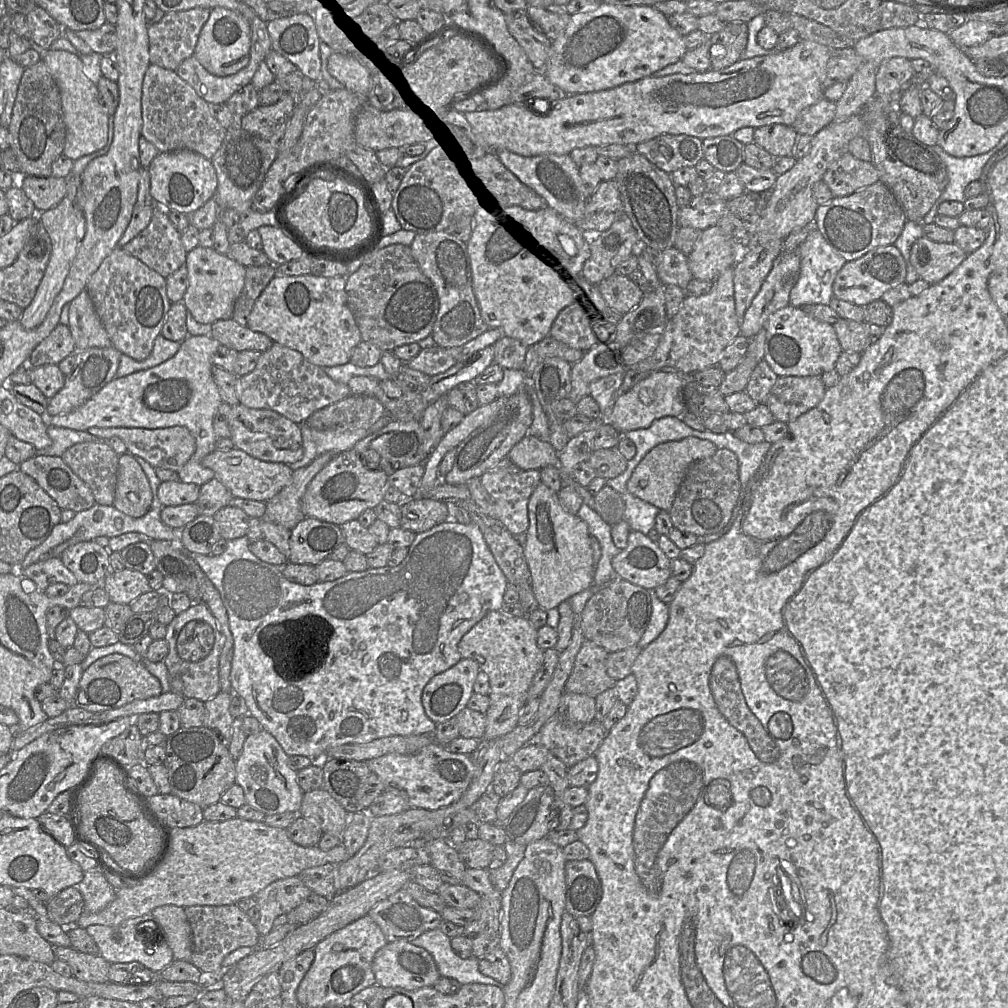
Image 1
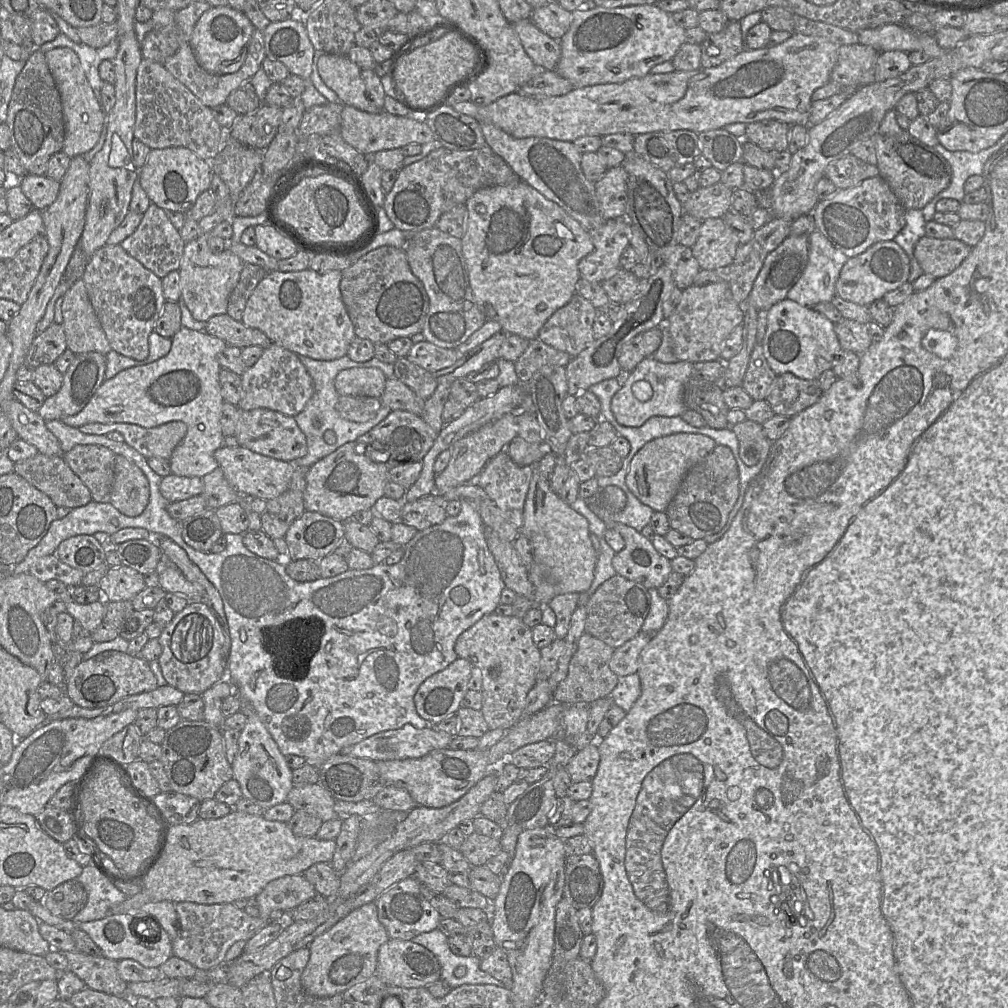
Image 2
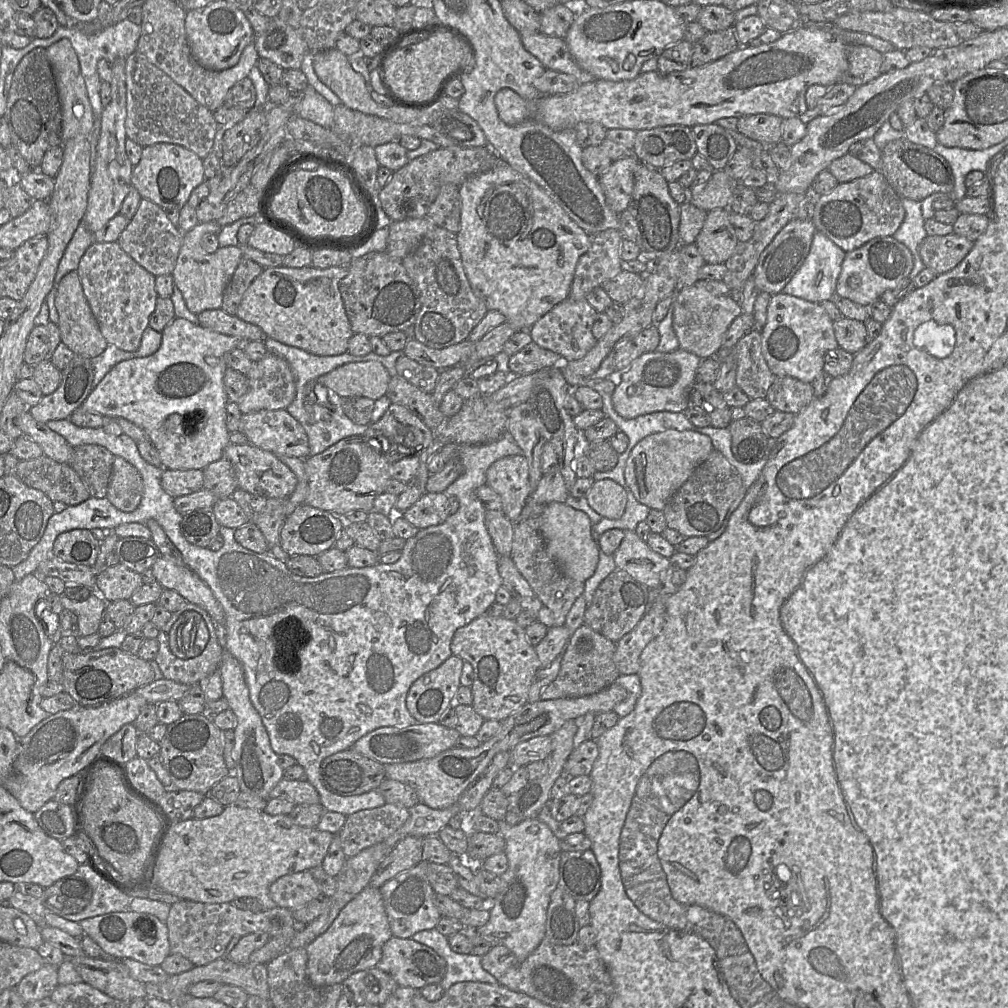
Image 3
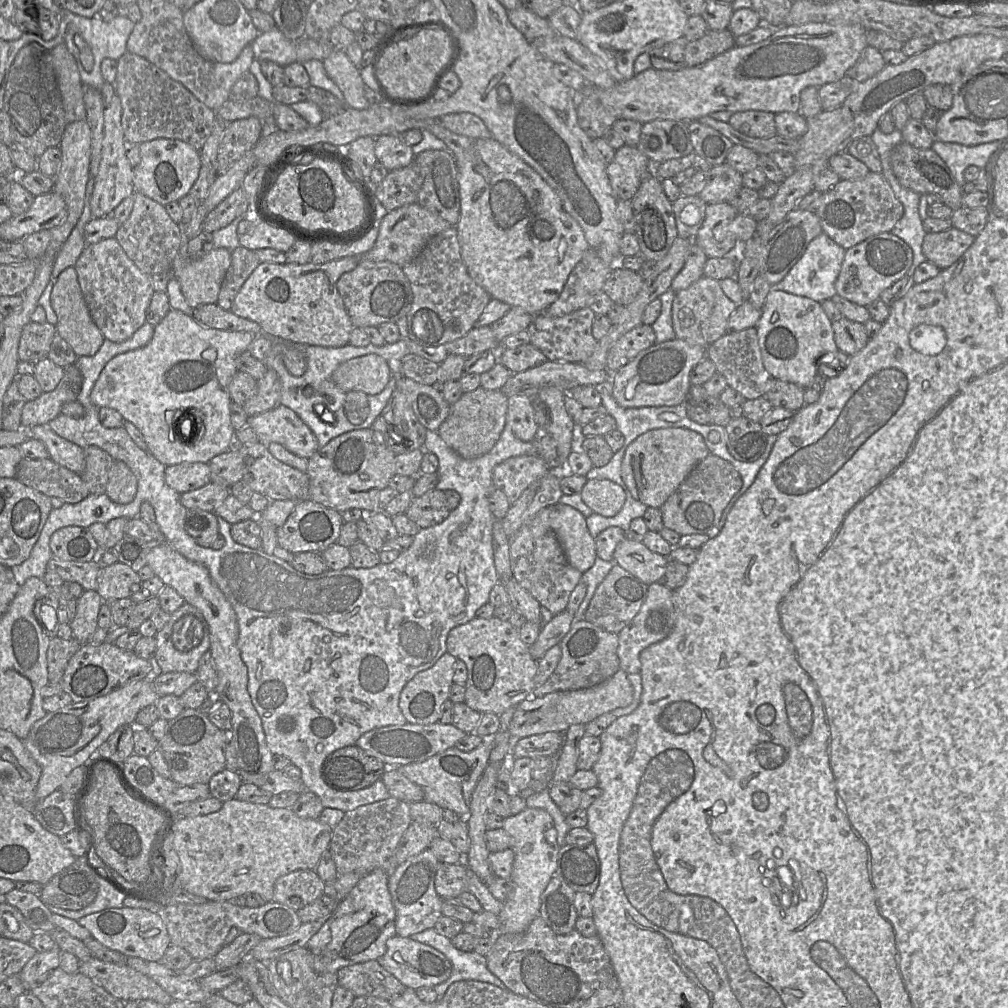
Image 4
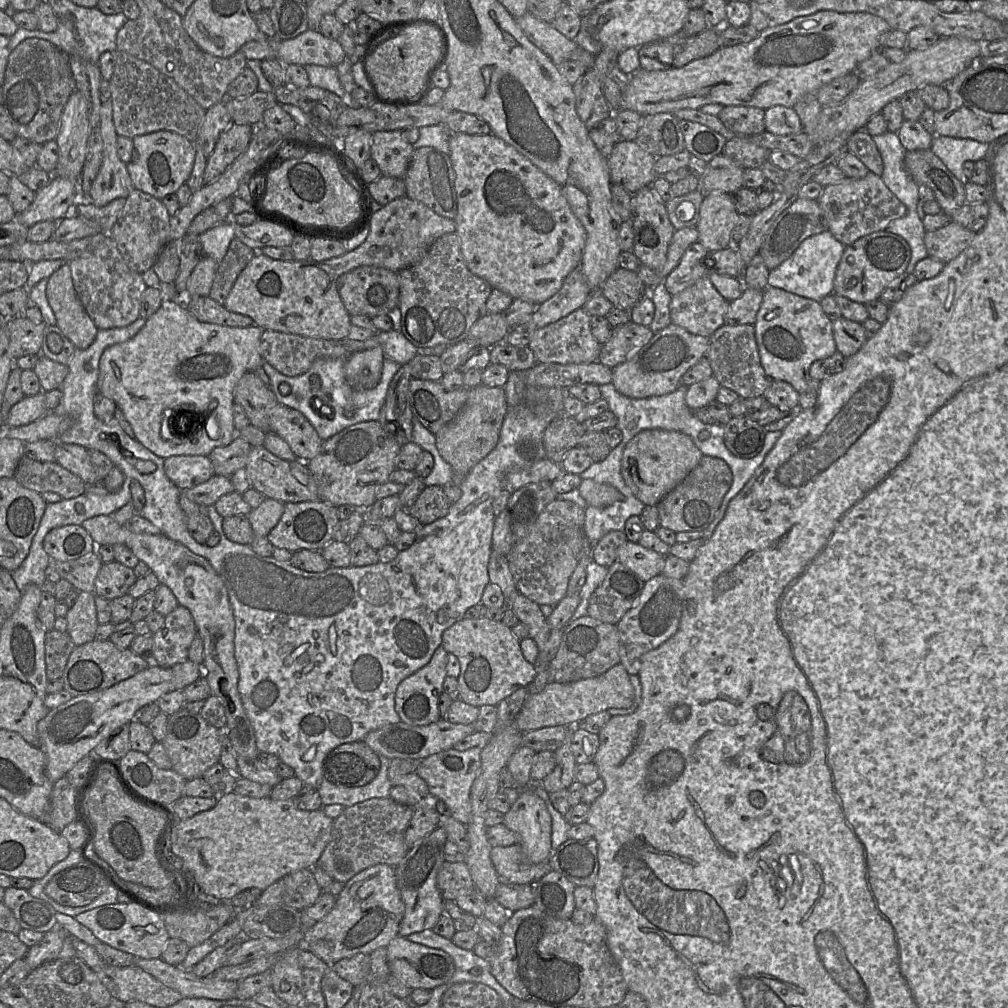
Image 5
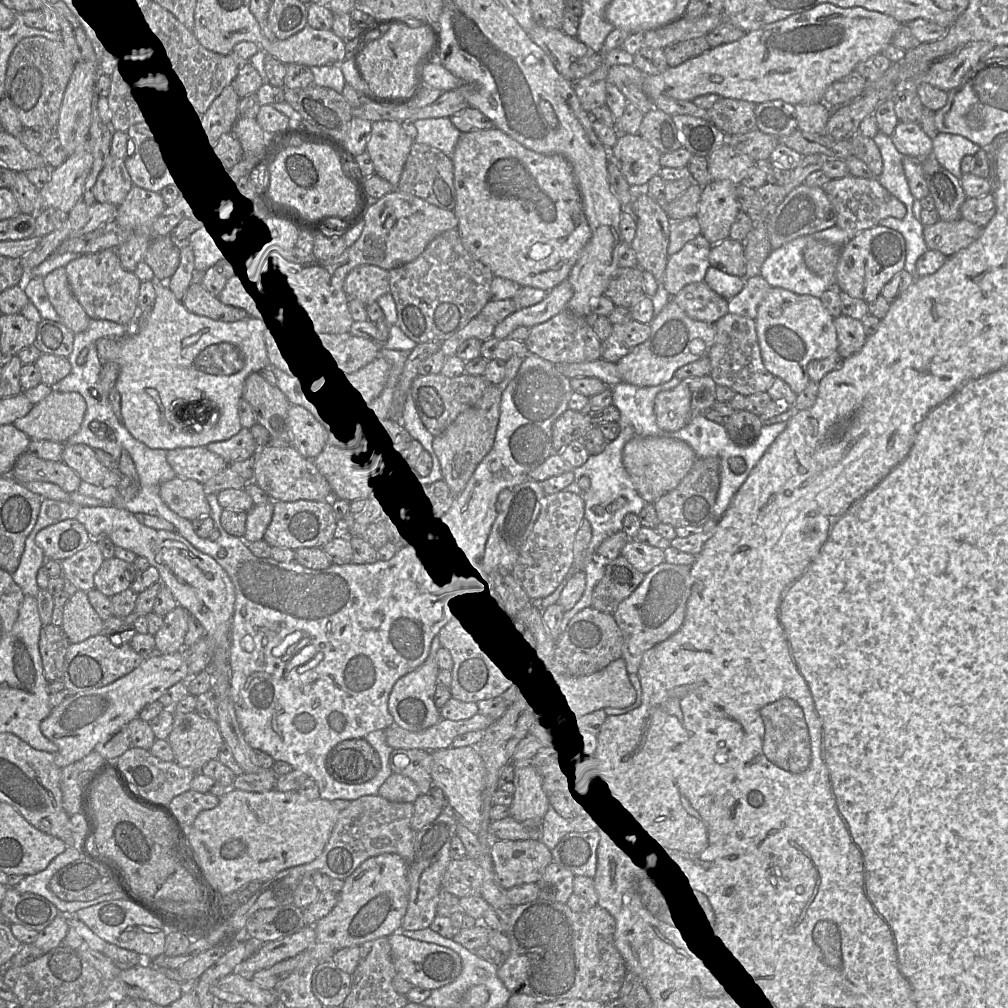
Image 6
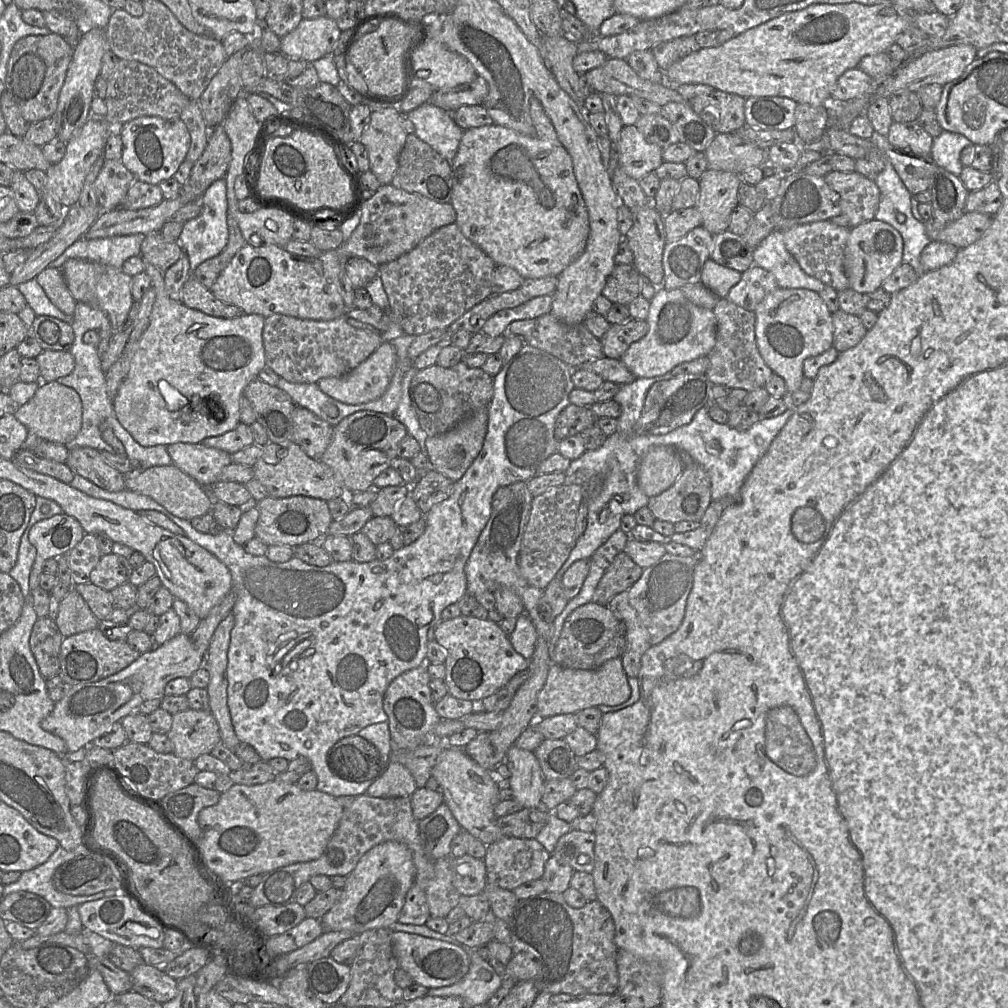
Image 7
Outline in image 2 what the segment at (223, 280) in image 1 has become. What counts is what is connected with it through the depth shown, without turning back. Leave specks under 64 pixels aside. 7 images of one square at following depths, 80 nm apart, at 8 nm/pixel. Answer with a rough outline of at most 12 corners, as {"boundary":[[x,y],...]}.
{"boundary":[[210,235],[185,243],[178,272],[192,317],[227,314],[244,263]]}

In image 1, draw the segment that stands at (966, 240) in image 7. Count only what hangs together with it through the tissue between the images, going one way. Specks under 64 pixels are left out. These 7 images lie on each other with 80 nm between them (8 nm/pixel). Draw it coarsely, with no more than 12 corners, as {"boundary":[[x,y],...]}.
{"boundary":[[922,236],[910,260],[931,285],[948,276],[967,255],[954,242]]}

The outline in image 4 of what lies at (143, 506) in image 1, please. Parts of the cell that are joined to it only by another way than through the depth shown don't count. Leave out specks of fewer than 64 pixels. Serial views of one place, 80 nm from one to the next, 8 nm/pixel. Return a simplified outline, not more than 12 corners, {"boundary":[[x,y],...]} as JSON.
{"boundary":[[114,460],[106,487],[115,503],[136,495],[137,478],[123,461]]}

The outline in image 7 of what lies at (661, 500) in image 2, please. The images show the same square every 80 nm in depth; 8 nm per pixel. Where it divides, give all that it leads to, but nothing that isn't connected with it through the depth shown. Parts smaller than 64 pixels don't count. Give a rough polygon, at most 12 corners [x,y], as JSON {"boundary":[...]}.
{"boundary":[[656,446],[641,459],[637,482],[650,498],[671,487],[683,453]]}

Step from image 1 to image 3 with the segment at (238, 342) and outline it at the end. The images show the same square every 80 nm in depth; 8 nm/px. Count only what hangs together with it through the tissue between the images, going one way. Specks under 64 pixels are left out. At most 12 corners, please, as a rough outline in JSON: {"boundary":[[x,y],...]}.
{"boundary":[[221,308],[197,315],[205,329],[244,342],[262,341],[261,328]]}

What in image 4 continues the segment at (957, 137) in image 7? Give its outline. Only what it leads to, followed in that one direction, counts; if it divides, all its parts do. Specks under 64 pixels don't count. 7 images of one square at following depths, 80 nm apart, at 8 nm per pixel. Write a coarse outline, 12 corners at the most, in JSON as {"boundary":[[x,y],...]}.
{"boundary":[[935,140],[932,149],[963,189],[970,165],[984,168],[1002,141],[975,146]]}

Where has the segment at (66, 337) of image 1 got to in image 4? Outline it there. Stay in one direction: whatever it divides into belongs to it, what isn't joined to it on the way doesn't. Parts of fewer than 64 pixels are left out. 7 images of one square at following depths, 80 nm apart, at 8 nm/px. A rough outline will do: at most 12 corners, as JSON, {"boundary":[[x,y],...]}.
{"boundary":[[30,321],[21,333],[20,361],[46,358],[57,333]]}

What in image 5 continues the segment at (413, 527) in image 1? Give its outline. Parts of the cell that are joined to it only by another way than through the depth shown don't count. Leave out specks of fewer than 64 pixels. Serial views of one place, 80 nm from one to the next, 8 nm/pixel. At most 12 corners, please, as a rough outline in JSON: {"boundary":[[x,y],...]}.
{"boundary":[[429,485],[407,510],[422,526],[446,516],[442,486]]}

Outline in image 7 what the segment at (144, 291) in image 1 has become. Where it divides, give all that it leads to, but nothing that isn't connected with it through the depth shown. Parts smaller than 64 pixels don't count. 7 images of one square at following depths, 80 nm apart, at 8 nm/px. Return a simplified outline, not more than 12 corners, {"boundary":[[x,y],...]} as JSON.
{"boundary":[[76,258],[60,270],[76,302],[106,313],[113,334],[134,303],[132,276]]}

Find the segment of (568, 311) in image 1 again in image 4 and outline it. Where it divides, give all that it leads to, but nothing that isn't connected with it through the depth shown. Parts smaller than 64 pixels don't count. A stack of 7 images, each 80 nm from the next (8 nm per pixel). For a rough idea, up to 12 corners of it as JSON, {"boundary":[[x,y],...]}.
{"boundary":[[595,313],[534,316],[530,343],[553,362],[584,363],[596,350]]}

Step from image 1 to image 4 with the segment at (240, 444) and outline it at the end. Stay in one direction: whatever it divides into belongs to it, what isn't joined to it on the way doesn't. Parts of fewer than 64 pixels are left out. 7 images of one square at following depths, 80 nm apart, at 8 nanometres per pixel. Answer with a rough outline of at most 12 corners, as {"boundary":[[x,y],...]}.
{"boundary":[[279,404],[248,418],[259,442],[309,459],[312,430]]}

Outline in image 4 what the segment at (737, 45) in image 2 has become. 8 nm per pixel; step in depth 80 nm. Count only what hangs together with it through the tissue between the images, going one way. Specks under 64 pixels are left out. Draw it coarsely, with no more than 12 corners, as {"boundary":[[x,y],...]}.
{"boundary":[[728,29],[685,42],[685,64],[700,65],[734,46]]}

